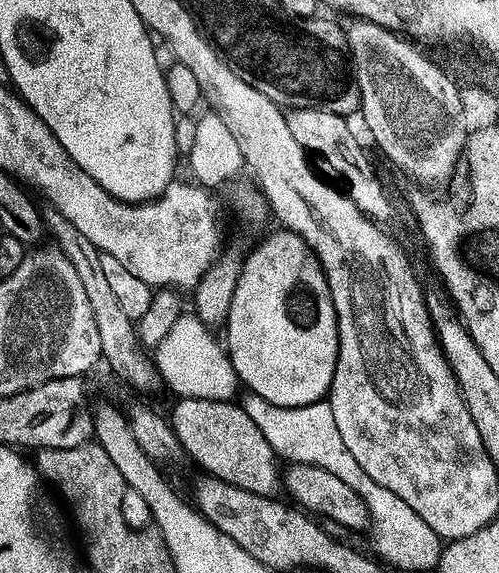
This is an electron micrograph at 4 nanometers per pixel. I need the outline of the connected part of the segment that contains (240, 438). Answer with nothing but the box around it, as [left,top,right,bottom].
[169,396,281,496]

